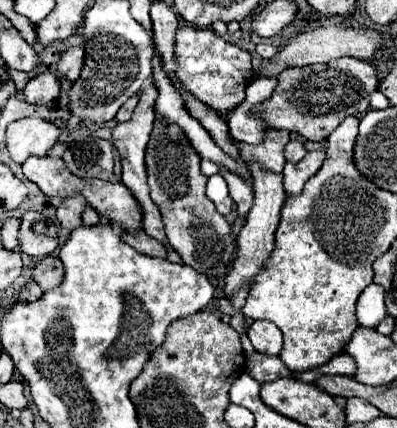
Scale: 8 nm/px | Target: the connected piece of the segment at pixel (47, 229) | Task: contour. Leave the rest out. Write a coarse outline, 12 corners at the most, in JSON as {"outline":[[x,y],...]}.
{"outline":[[25,212],[19,248],[35,260],[57,248],[57,230],[39,212]]}

